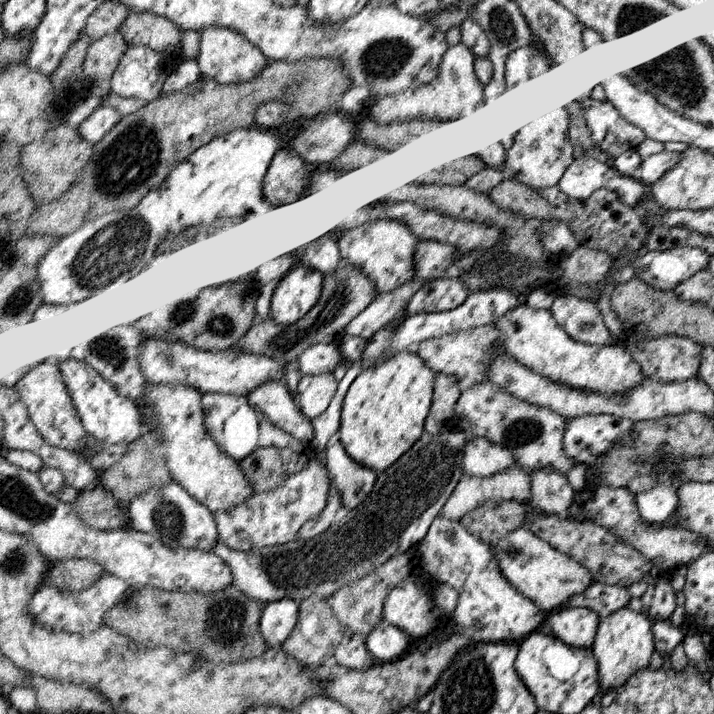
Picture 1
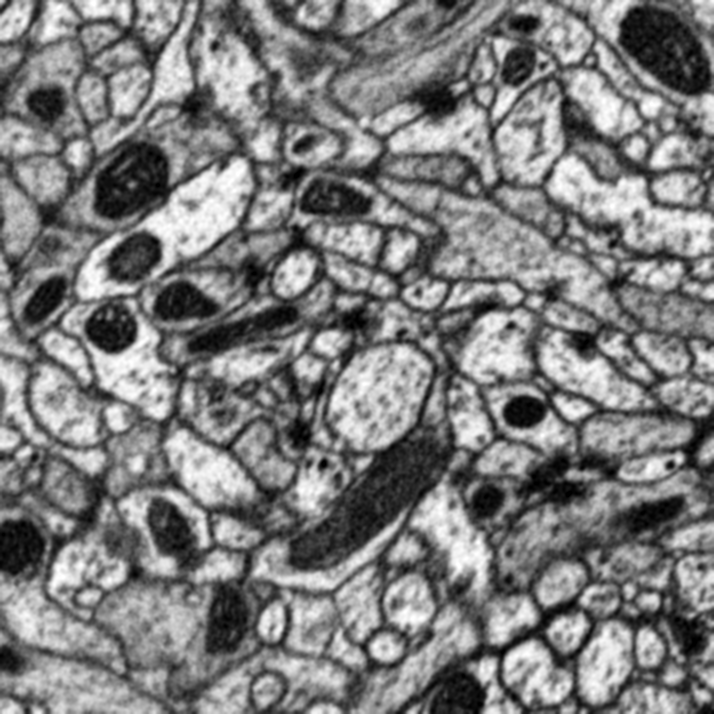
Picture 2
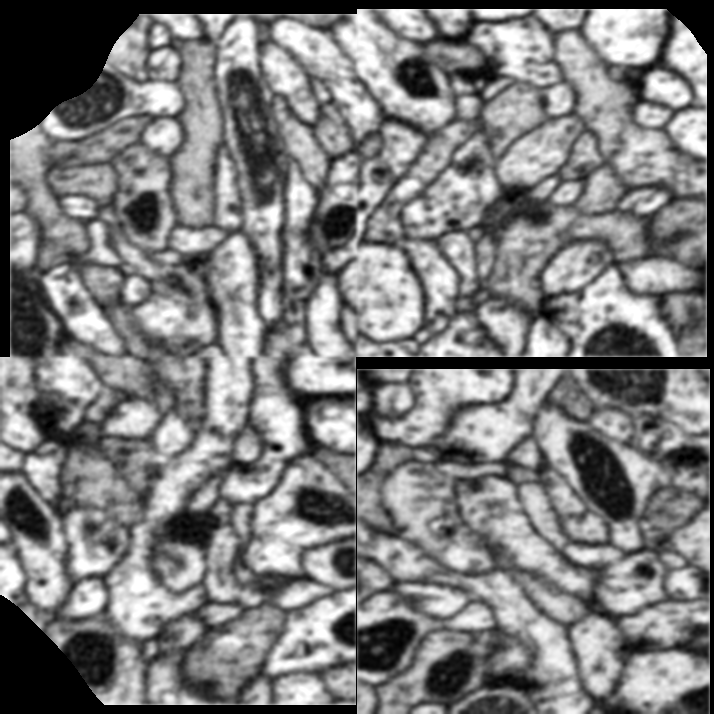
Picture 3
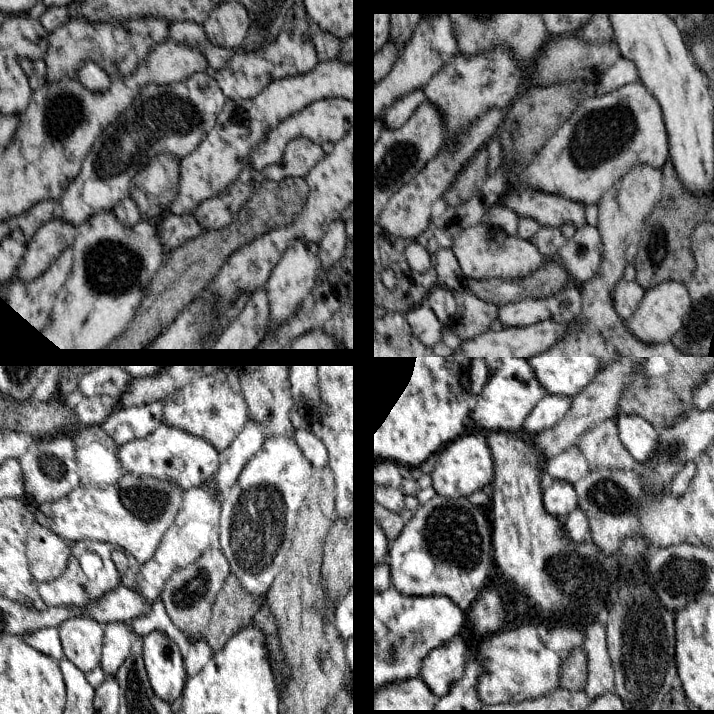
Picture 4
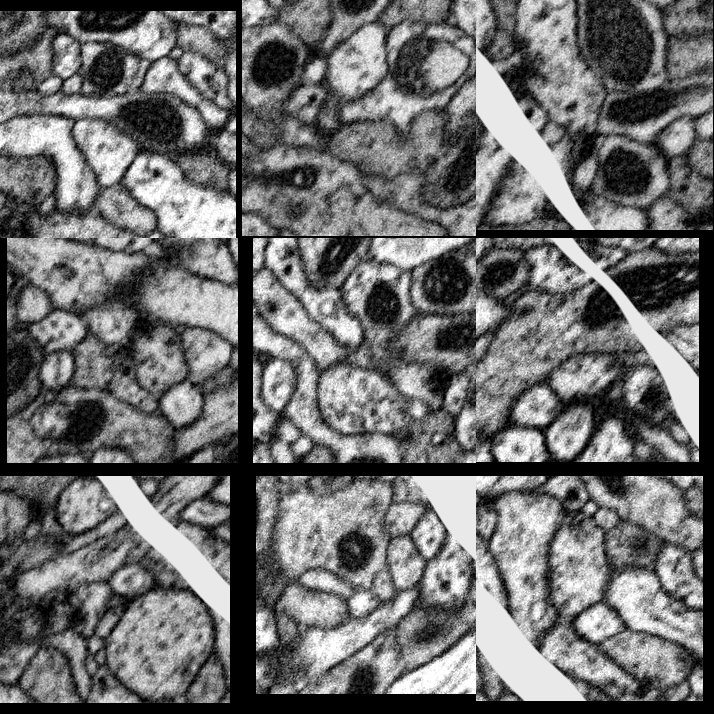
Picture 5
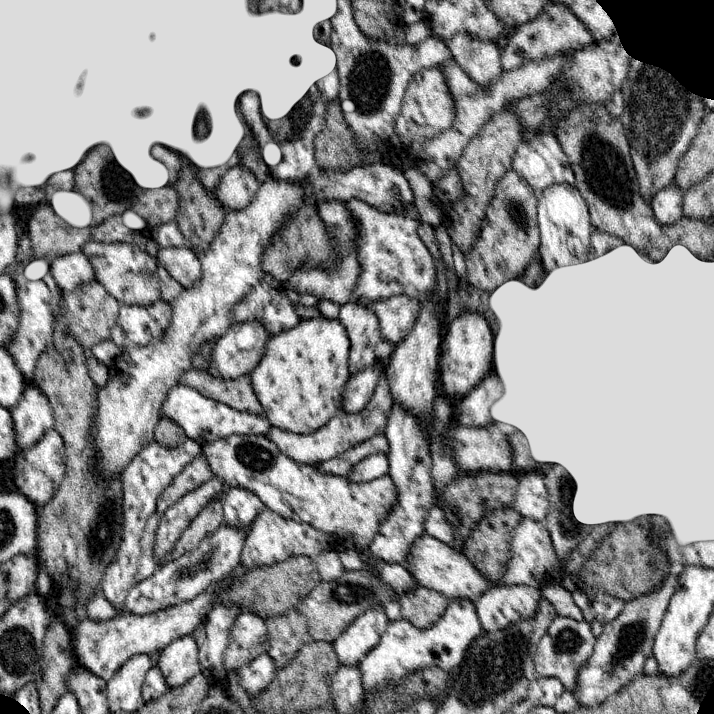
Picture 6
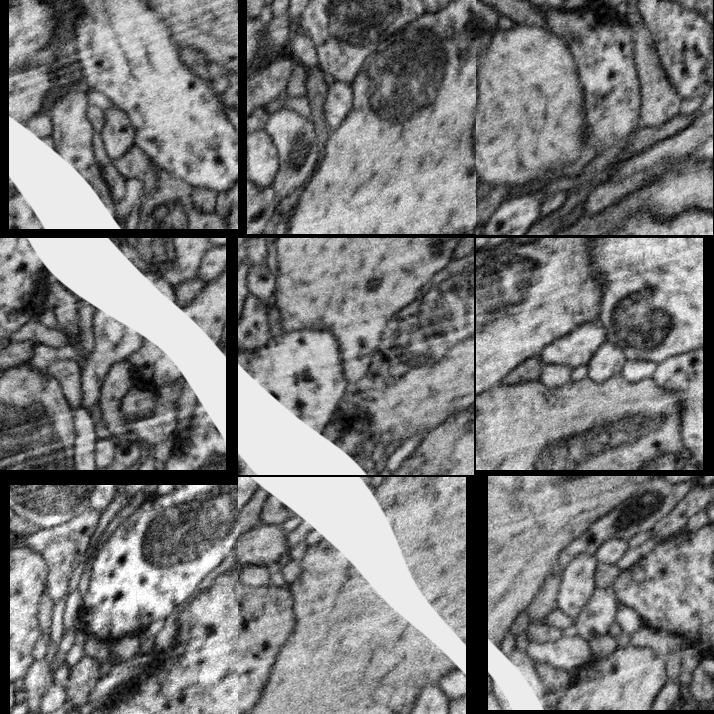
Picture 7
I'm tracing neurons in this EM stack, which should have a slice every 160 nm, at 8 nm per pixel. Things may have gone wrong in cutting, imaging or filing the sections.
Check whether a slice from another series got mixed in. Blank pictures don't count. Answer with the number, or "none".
7

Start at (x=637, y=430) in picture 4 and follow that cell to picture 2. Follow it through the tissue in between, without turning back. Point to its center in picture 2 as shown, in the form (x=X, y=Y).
(x=272, y=623)

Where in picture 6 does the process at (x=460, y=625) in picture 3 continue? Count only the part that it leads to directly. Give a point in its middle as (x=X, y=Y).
(x=538, y=162)

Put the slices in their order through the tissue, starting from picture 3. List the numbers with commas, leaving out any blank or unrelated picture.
3, 6, 5, 2, 1, 4

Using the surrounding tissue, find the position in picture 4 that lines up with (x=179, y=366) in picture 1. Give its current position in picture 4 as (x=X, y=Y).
(x=164, y=544)

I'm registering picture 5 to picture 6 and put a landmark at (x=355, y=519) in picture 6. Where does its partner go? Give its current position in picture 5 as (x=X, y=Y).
(x=544, y=510)

